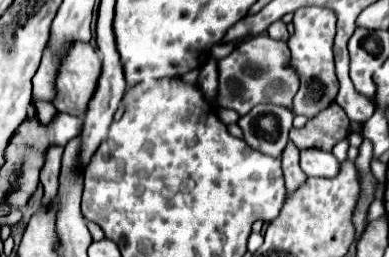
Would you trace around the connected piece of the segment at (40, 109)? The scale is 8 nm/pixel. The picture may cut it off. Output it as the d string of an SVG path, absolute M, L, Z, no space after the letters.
M41 100L35 101L35 105L39 121L41 121L43 125L49 125L49 121L53 121L53 117L57 115L57 109L55 109L53 105L49 105L49 102Z

